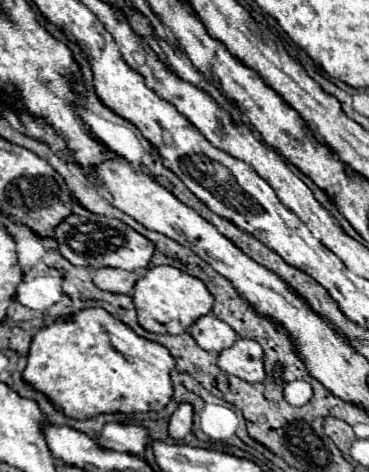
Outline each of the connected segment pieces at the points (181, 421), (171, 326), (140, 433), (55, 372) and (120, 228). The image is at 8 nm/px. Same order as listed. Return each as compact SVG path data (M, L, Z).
M180 404L176 408L176 412L170 416L170 422L168 422L170 436L176 438L176 440L184 438L192 430L192 422L194 422L194 408L192 408L192 404Z
M174 266L150 268L142 278L138 278L132 300L138 312L140 326L148 332L158 334L184 334L190 330L190 326L194 326L198 318L210 314L214 308L214 296L208 290L206 282Z
M110 422L100 430L96 442L98 442L100 448L106 448L106 450L128 452L128 454L140 456L144 452L144 448L146 448L148 432L144 428L140 428L140 426Z
M84 308L68 320L54 322L34 334L22 378L26 380L26 384L46 394L52 404L60 406L64 410L64 416L82 420L98 416L102 412L130 414L162 410L172 398L170 372L174 370L174 366L176 360L162 344L138 336L130 326L126 326L104 308Z
M92 212L74 214L70 220L64 220L56 230L54 238L60 244L60 252L74 266L82 268L122 268L128 272L136 272L136 268L148 268L154 256L154 242L126 226L120 220L98 216Z

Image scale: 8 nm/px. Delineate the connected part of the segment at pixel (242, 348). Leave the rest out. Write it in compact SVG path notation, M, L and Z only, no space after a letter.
M240 338L234 346L226 348L226 352L220 352L218 366L224 372L238 376L246 382L264 382L266 380L264 350L254 340Z

